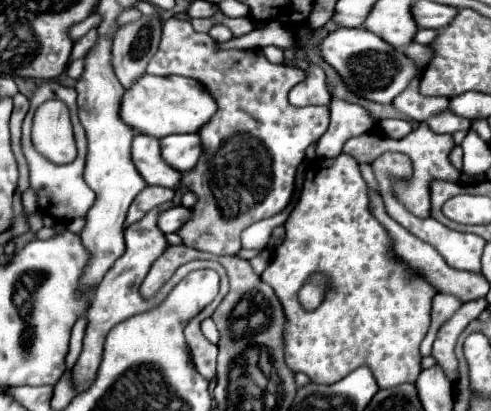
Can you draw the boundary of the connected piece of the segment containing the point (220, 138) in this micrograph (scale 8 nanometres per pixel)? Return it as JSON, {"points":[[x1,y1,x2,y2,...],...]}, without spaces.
{"points":[[166,20,162,30,162,42,148,64,148,74,180,74,194,78,202,82,218,102,218,112,198,132,202,138,204,154,198,160,196,168,186,172,182,178,182,184,186,184,198,196,198,204,192,210,190,222,178,234,190,248,212,252,218,256,234,256,240,250,242,230,262,218,270,218,282,212,288,206,294,192,296,168,304,160,306,148,326,132,330,122,330,110,324,106,296,108,288,102,290,88,300,84,302,78,306,78,304,70,270,64,262,50,216,50,216,42,208,34,194,32,188,20]]}

